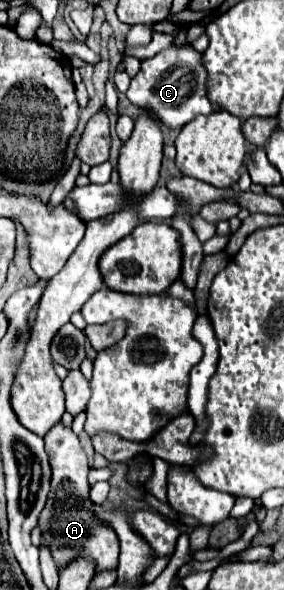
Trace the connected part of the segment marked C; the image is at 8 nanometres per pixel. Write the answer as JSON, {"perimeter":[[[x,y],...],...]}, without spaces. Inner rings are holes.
{"perimeter":[[[173,46],[141,62],[141,70],[131,80],[127,98],[139,108],[149,106],[165,126],[181,128],[199,114],[211,114],[219,110],[215,104],[209,102],[205,82],[207,82],[207,72],[201,66],[201,54],[193,50],[193,46],[183,46],[183,48]]]}

